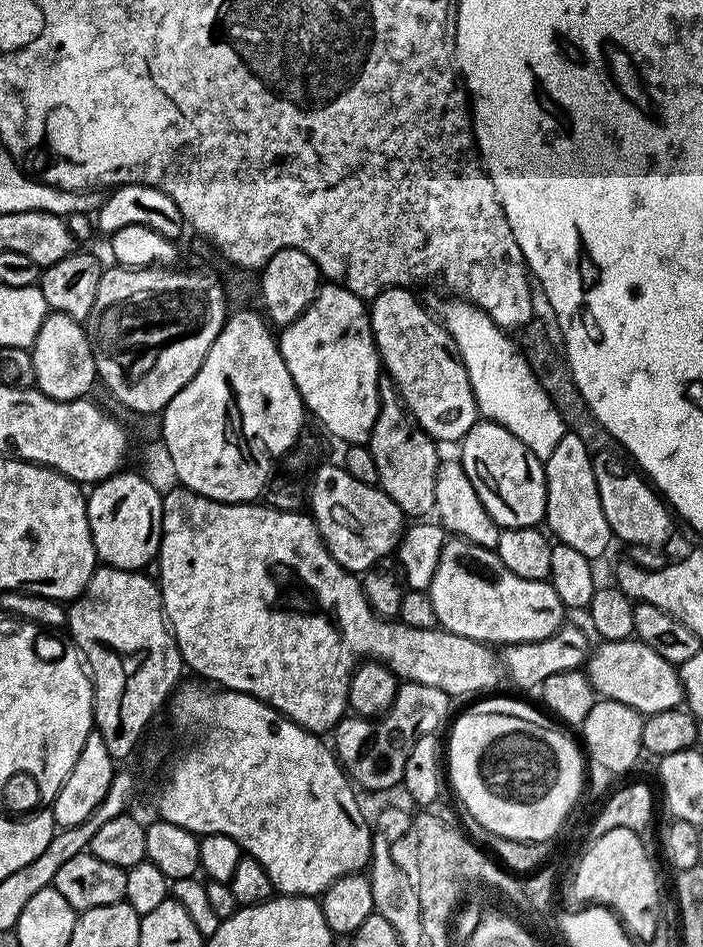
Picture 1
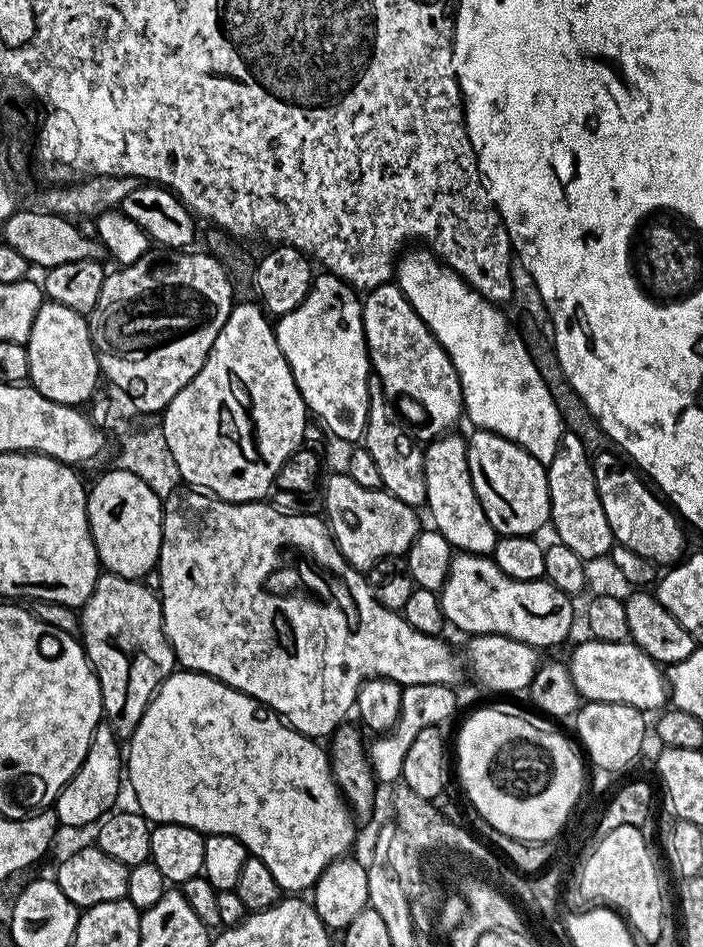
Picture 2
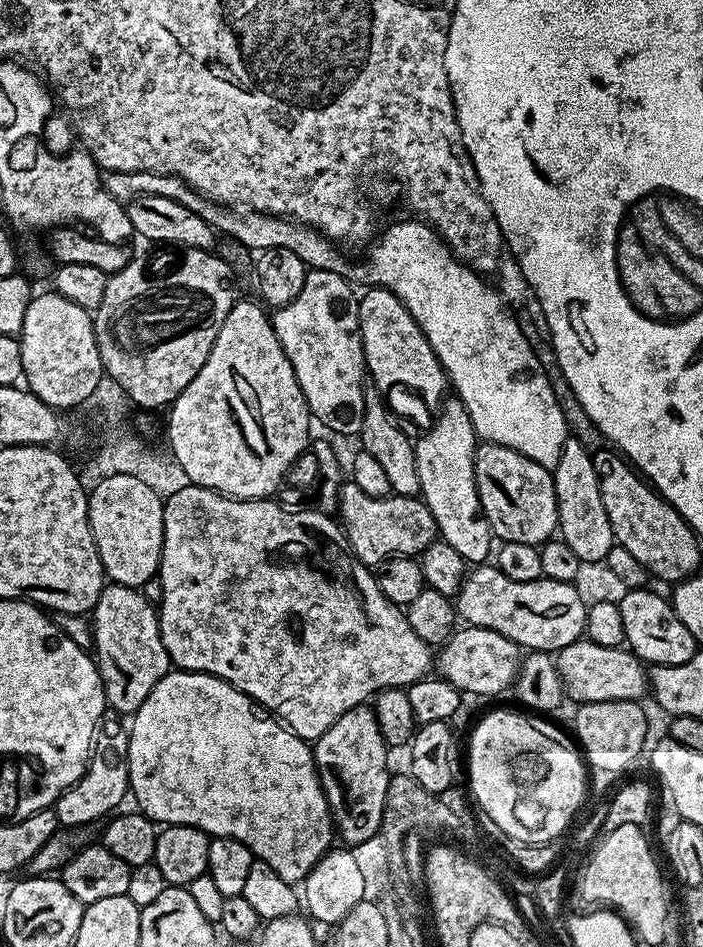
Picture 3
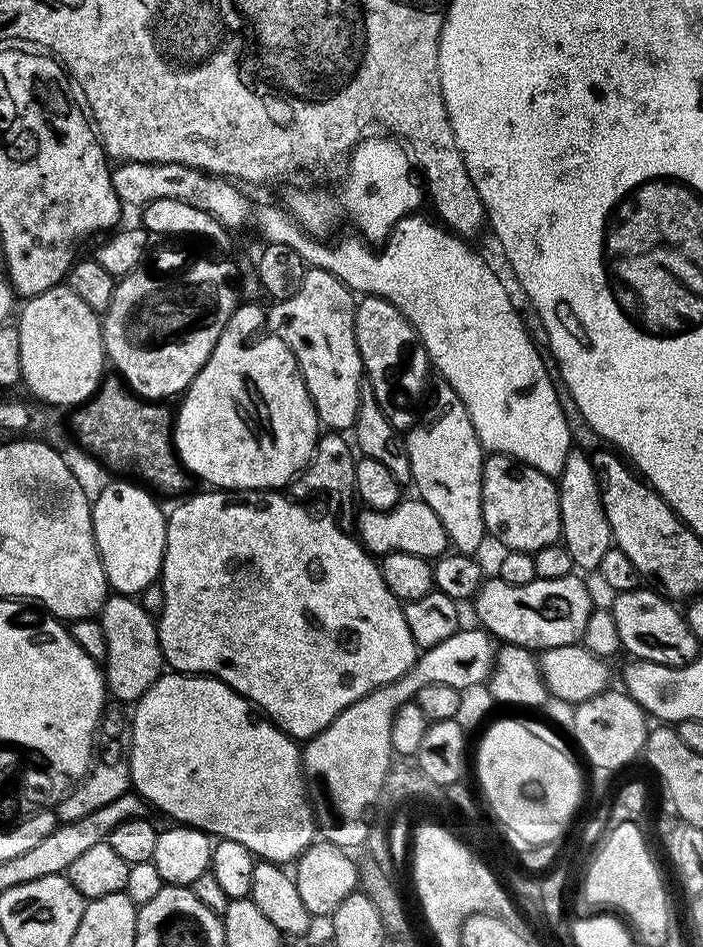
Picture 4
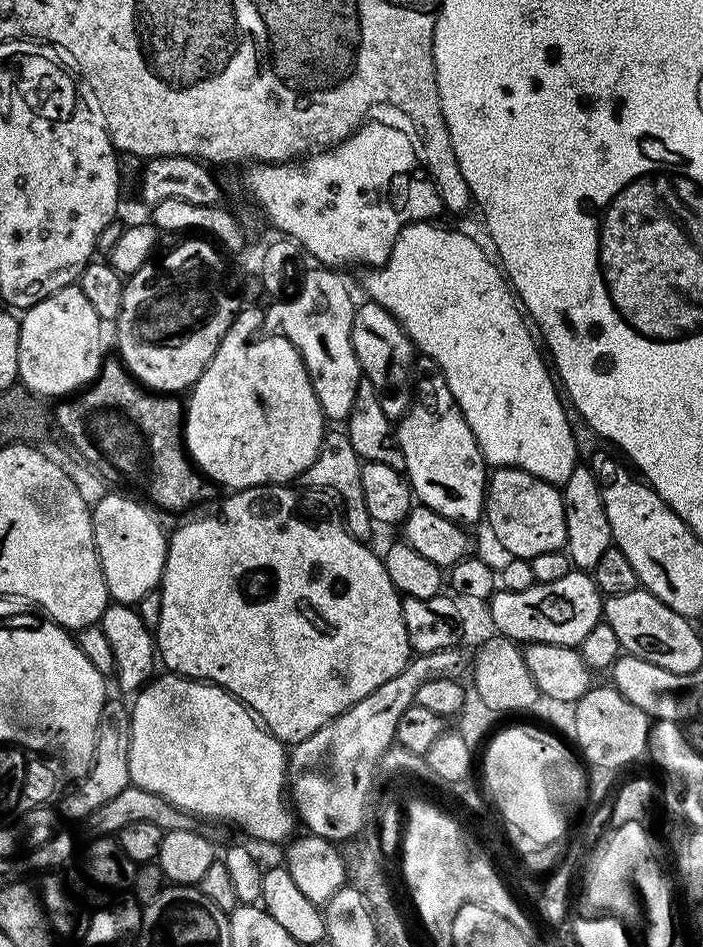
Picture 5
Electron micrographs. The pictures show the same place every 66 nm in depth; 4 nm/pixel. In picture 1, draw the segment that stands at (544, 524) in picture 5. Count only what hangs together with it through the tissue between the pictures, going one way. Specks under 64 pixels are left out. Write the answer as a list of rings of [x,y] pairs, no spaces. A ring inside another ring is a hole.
[[[477,420],[461,440],[458,459],[470,486],[478,490],[486,514],[499,528],[534,528],[546,514],[546,474],[543,463],[524,442],[505,427],[492,421]]]

